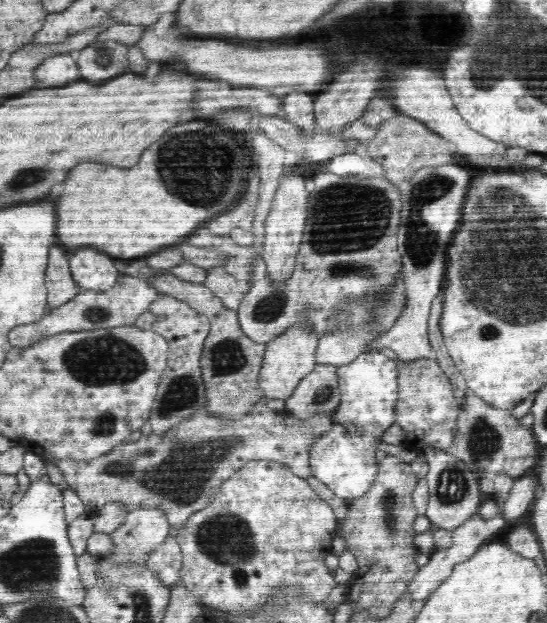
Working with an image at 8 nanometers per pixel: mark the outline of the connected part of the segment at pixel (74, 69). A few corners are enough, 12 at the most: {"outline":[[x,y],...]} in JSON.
{"outline":[[72,53],[55,54],[35,69],[39,89],[81,77]]}

